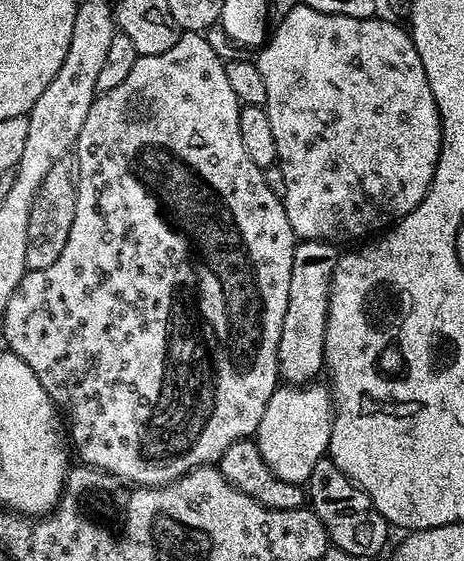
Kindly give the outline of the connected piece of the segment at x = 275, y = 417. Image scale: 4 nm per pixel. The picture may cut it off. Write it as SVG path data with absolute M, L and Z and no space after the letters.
M276 386L273 397L269 397L269 405L265 405L265 413L261 413L261 425L253 438L261 449L261 457L265 457L265 465L269 465L281 481L306 484L317 461L325 458L331 446L331 422L335 419L333 395L326 386L315 386Z

